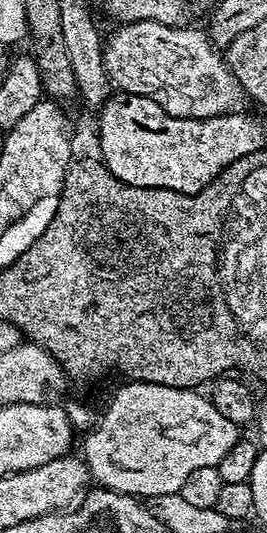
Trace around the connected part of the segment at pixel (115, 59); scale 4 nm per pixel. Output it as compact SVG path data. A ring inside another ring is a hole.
M141 21L131 25L119 24L114 34L107 36L104 41L104 60L106 73L111 82L118 85L123 94L135 93L141 97L152 99L152 103L160 103L168 115L176 115L184 119L208 119L225 113L241 113L247 108L248 98L246 92L236 83L236 75L232 75L226 66L225 56L207 34L200 28L187 27L173 29L164 27L164 23Z

